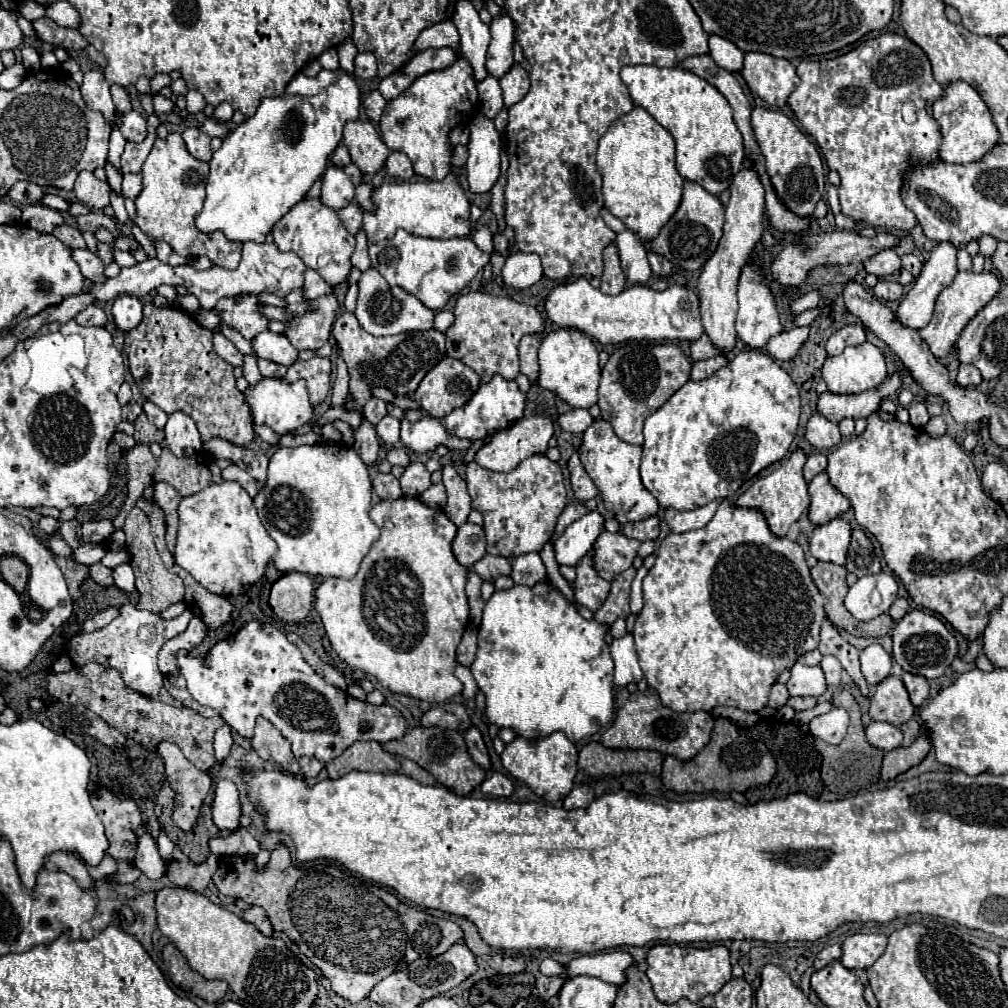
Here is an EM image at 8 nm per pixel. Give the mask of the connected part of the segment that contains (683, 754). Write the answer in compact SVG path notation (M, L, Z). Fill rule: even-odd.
M626 688L616 690L616 720L602 734L602 744L608 748L642 748L642 750L658 750L662 754L670 754L682 762L694 758L710 740L710 732L714 728L714 718L710 712L692 712L680 714L660 704L658 694L648 688L646 692L630 694Z

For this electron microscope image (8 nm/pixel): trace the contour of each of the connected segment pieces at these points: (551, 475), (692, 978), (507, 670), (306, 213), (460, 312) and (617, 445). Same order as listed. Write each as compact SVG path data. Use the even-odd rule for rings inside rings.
M544 454L526 458L508 474L492 472L476 462L466 468L466 484L472 496L472 508L484 516L484 532L488 540L488 554L516 558L528 552L540 552L550 540L556 520L566 506L564 476L556 462Z
M656 944L648 952L648 970L646 976L652 984L654 996L664 1004L674 1004L680 998L688 998L690 1002L698 1002L700 998L718 992L730 978L730 952L726 946L712 948L692 948L680 944Z
M550 582L494 592L484 606L478 652L470 666L478 688L486 694L488 720L500 728L512 728L518 736L528 740L544 738L560 730L572 742L578 742L604 728L614 714L614 662L604 642L606 632L608 626L584 620Z
M320 198L298 202L272 230L274 242L282 252L296 252L308 268L314 268L330 286L342 284L350 270L350 256L354 252L354 236L340 224L334 210L324 206Z
M466 292L454 306L454 324L446 330L446 350L450 358L462 360L474 372L482 376L482 382L490 382L494 374L502 374L506 380L516 378L518 370L518 342L524 334L544 336L542 314L528 304L514 302L506 296L492 296L486 292Z
M598 418L584 430L578 454L580 454L584 470L598 486L604 498L604 506L614 514L614 518L620 524L640 522L658 512L660 508L658 500L644 488L640 480L640 472L638 472L640 458L642 458L642 446L634 446L634 444L620 440L608 422Z

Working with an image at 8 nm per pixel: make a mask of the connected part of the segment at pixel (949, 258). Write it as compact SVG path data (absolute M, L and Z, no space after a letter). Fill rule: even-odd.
M940 242L932 254L930 254L930 260L924 264L922 272L918 274L916 282L910 286L910 290L906 292L904 300L900 300L894 316L896 320L902 324L902 326L908 326L912 330L920 330L922 326L926 326L934 314L934 302L938 298L938 294L952 284L954 276L958 274L958 268L956 268L956 246L952 246L950 242Z

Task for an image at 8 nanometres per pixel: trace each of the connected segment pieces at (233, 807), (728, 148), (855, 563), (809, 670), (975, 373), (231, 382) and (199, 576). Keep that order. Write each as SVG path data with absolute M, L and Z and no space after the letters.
M222 780L216 784L216 792L212 800L212 816L218 828L236 830L236 824L240 820L240 800L234 782Z
M624 66L620 78L628 86L634 104L646 108L674 136L676 168L680 176L698 182L710 194L720 194L730 188L732 178L742 168L744 146L726 98L706 80L678 66Z
M852 530L846 570L854 572L858 578L880 572L880 562L874 560L874 546L864 530Z
M796 662L790 668L790 672L792 672L792 676L786 682L790 696L814 696L814 698L818 698L820 694L824 694L826 680L824 680L824 672L820 666L806 666L806 664Z
M960 364L960 370L958 370L958 378L956 382L960 386L978 386L982 384L982 376L980 376L980 370L976 366L970 366L970 364Z
M148 300L142 312L142 322L124 334L128 368L142 396L166 414L188 414L196 422L204 442L222 438L236 446L248 446L256 436L252 416L244 402L244 394L236 388L234 368L212 348L210 330L202 328L188 312L176 306L158 308Z
M238 482L212 484L200 490L198 494L182 498L178 504L178 516L180 516L180 526L178 526L174 558L206 590L226 598L238 596L248 592L250 590L248 586L256 584L264 576L264 570L276 552L276 542L264 530L252 498L246 494L246 490Z

